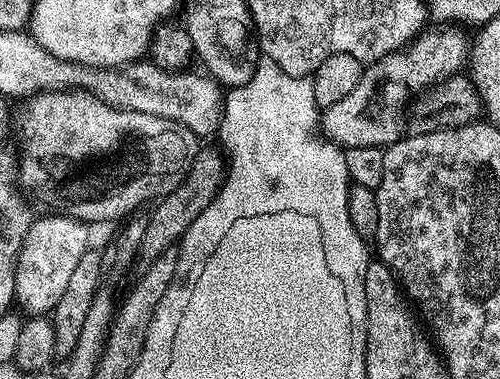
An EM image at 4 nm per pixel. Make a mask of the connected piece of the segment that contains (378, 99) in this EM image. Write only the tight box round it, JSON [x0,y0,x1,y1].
[322,28,469,148]

